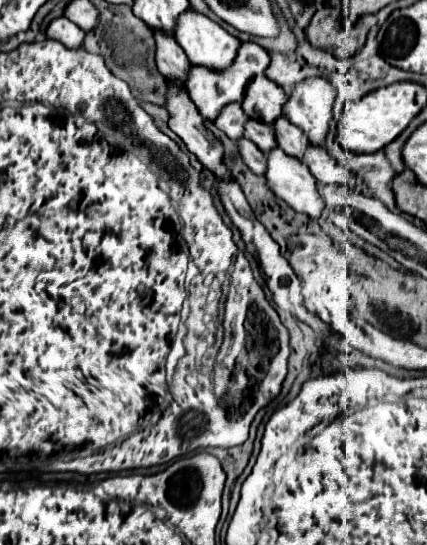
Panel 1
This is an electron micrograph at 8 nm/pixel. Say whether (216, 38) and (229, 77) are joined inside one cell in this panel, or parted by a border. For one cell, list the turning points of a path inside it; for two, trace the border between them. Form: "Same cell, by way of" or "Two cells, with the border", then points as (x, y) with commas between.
Two cells, with the border (191, 64), (207, 66), (212, 70), (221, 70), (223, 67), (228, 67), (229, 63), (232, 63), (236, 57), (241, 41)

